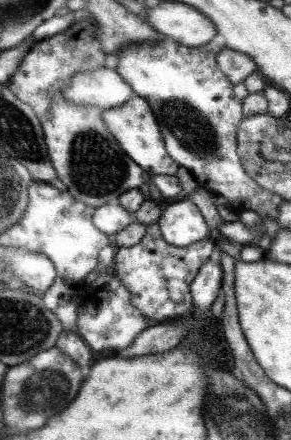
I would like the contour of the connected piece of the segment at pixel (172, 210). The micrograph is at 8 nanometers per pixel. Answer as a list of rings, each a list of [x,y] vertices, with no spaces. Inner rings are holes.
[[[186,199],[168,204],[156,222],[162,239],[177,248],[208,237],[208,225],[199,209]]]

